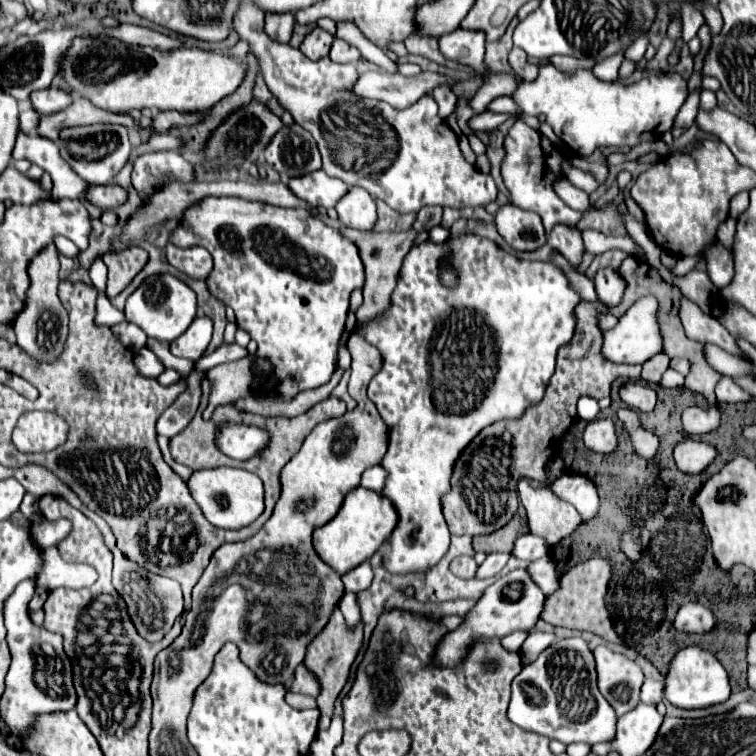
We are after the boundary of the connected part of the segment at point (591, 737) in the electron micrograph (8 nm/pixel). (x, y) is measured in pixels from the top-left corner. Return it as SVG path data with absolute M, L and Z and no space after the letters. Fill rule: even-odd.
M564 638L546 648L538 660L524 666L512 680L512 702L508 718L546 738L572 742L612 742L616 736L616 714L596 688L594 656L582 638Z

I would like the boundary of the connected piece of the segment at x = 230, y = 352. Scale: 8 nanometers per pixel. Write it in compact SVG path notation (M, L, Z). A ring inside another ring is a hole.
M236 342L234 344L222 344L213 353L201 357L198 360L198 364L194 366L194 370L196 372L206 372L206 370L210 370L210 368L214 368L218 364L240 360L246 354L248 354L248 350L242 348L242 346L238 346Z

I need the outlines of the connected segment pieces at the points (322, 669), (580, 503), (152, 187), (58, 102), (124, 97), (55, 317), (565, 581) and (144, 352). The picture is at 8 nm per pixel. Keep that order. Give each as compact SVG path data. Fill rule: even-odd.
M336 610L332 614L332 620L328 622L328 626L324 628L324 632L320 632L320 636L316 636L312 640L312 644L308 646L308 652L306 652L306 666L318 676L320 680L320 686L322 686L322 692L318 696L318 708L324 716L332 716L334 712L334 702L336 698L340 696L344 684L348 682L348 676L350 676L350 668L354 664L354 658L358 656L358 650L362 648L362 628L356 626L352 630L346 628L346 622L340 614L340 610Z
M562 474L550 484L550 488L560 500L570 502L580 512L582 520L594 518L598 510L598 494L594 484L586 476Z
M150 152L134 162L132 186L142 198L148 198L164 184L172 180L190 182L194 180L192 164L186 162L178 152Z
M46 88L46 90L36 90L30 94L30 106L38 114L48 114L48 112L58 112L60 108L66 108L72 102L70 92L60 90L60 88Z
M108 34L76 36L60 60L60 76L72 92L116 114L126 114L134 108L202 112L232 94L240 86L244 72L246 66L226 54L210 54L200 48L160 52L150 46L124 44Z
M48 244L48 248L44 248L28 266L30 290L26 296L26 310L14 324L18 346L44 364L52 364L60 358L68 338L68 312L64 310L62 302L58 302L59 269L59 252L54 244Z
M590 558L586 562L576 564L572 570L568 570L560 578L560 588L546 600L542 620L548 622L548 624L554 624L554 626L586 630L590 616L596 616L596 614L600 614L600 608L606 608L604 594L606 594L606 588L608 588L608 580L610 580L608 560Z
M148 346L140 348L138 354L134 354L134 366L146 378L158 378L164 372L164 364Z

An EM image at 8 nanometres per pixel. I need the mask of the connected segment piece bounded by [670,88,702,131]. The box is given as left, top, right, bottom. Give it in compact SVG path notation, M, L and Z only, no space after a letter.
M699 88L688 95L685 103L678 112L670 131L673 131L676 128L688 128L694 123L699 108L700 90L702 89Z

